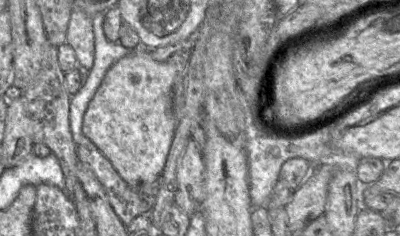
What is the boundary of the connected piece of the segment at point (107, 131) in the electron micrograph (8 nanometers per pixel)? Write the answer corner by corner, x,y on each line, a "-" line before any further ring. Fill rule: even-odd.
142,46
138,49
131,50
128,55
119,59
109,68
101,82
101,85
97,89
93,99
87,107
82,123
83,134
95,144
95,146
107,159
109,159
119,175
130,185
151,184
152,182
158,182
166,163
176,127
176,116
172,106
172,89
174,80
178,73
174,66
168,63
155,61
151,57
150,50
153,49
146,49

